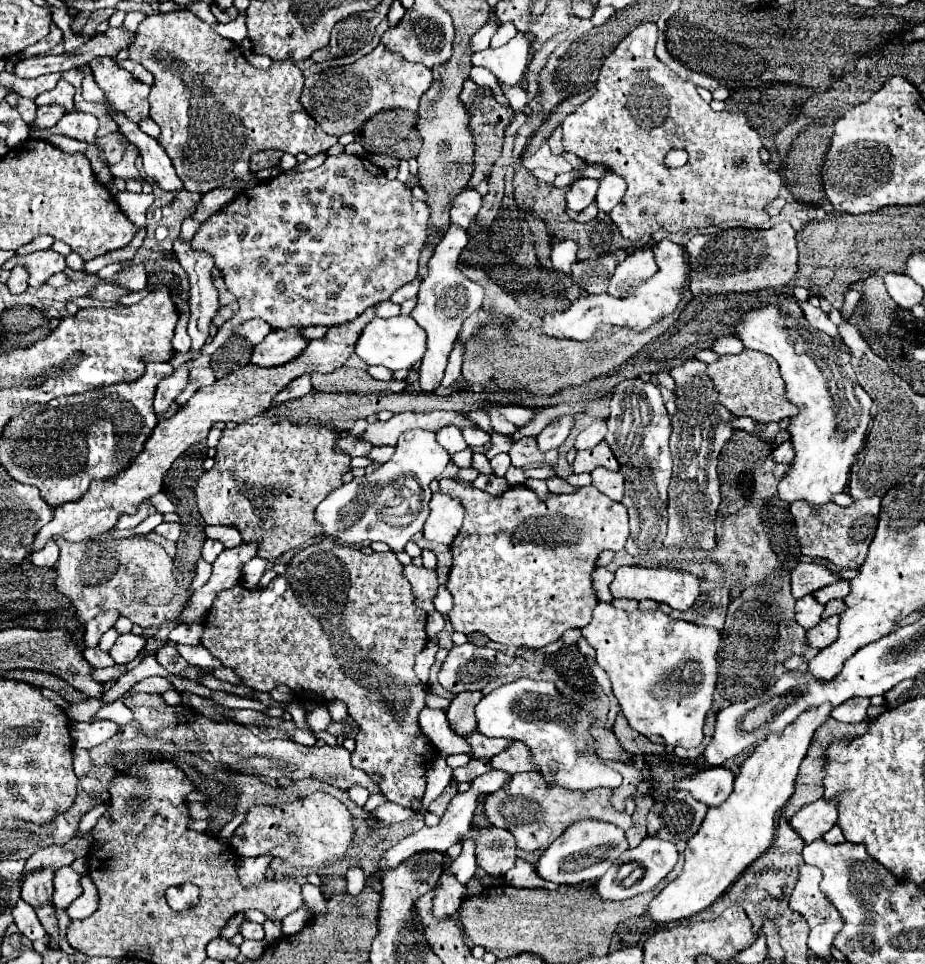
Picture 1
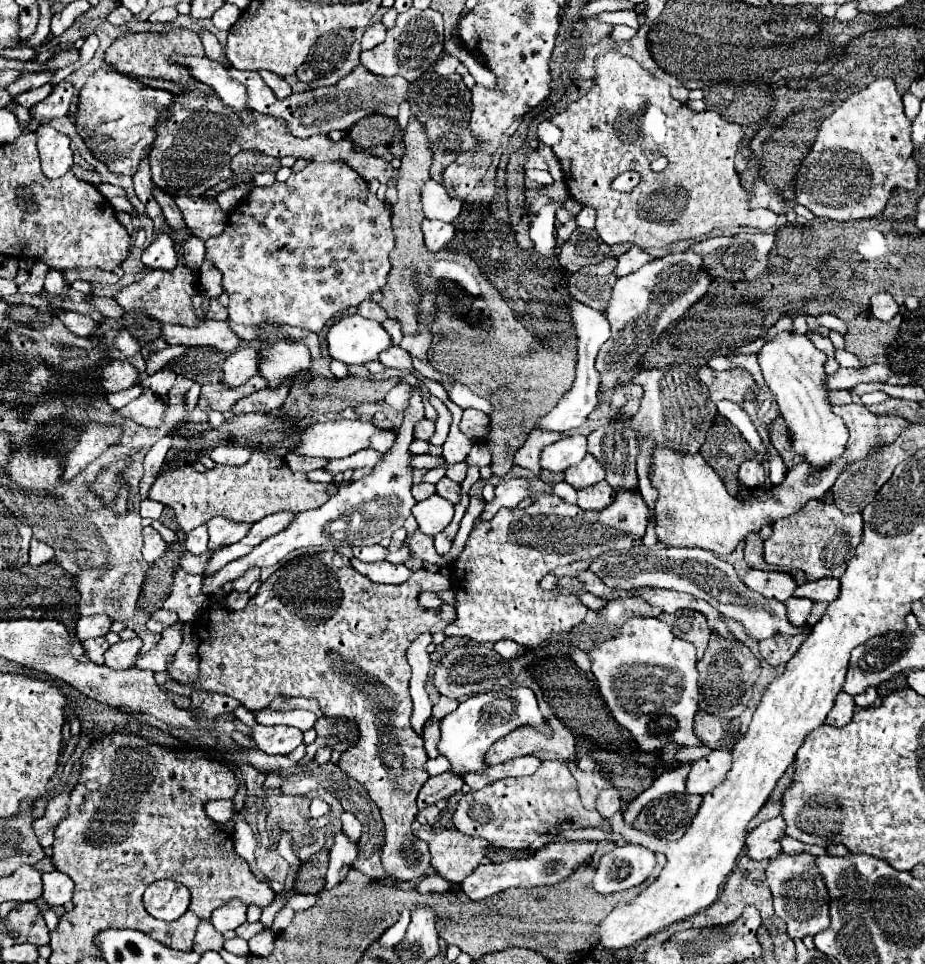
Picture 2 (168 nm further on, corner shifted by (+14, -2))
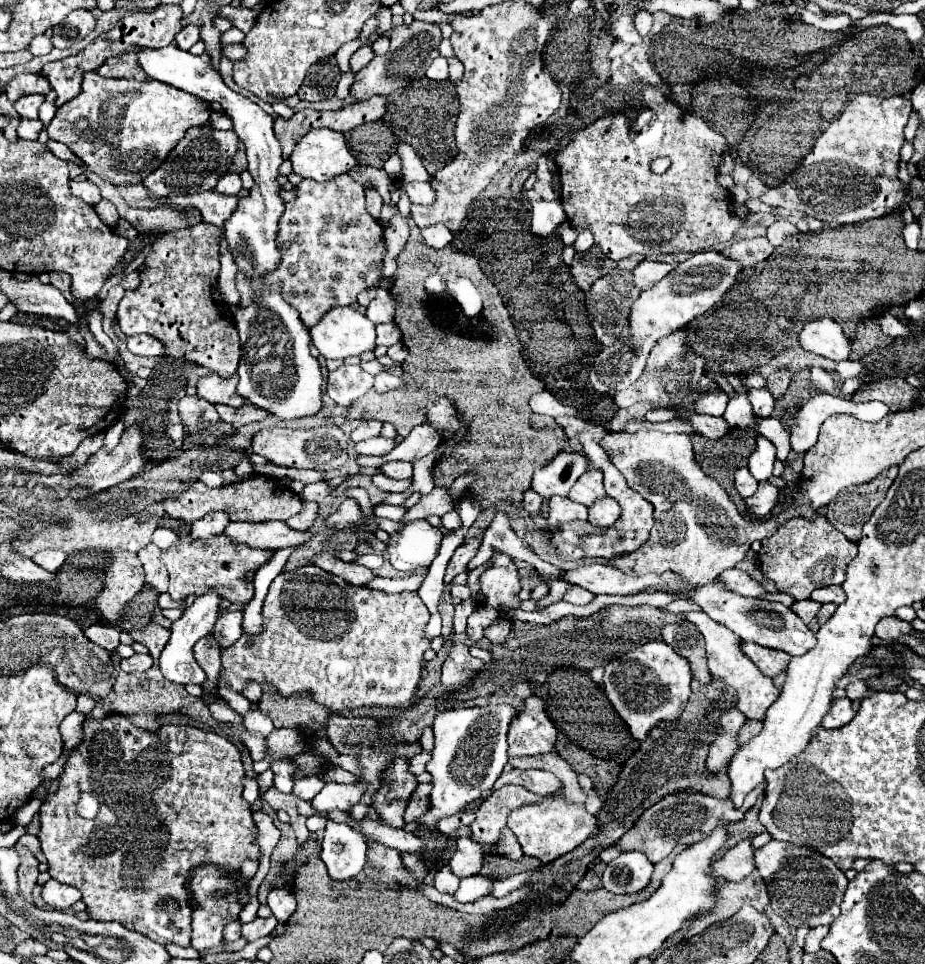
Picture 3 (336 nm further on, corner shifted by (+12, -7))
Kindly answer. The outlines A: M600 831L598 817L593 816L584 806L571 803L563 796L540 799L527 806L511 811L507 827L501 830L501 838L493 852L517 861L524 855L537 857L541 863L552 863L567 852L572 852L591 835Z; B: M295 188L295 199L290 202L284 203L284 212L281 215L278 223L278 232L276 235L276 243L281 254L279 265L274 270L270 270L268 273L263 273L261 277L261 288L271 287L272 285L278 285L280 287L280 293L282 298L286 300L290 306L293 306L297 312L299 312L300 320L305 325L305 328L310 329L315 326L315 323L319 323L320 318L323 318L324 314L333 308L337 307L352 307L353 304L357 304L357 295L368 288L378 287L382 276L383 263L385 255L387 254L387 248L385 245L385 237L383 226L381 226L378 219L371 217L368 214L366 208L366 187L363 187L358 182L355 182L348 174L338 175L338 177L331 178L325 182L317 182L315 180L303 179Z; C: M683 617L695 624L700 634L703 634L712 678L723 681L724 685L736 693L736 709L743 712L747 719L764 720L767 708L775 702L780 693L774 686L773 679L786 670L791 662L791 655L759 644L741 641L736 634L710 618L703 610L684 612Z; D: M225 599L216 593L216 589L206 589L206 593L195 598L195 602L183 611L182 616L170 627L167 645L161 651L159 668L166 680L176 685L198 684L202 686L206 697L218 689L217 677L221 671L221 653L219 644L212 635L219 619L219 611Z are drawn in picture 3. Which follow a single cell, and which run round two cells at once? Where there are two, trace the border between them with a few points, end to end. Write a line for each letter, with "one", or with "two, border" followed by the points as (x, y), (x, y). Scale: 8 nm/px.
A: two, border (507, 825), (517, 840), (524, 854)
B: one
C: two, border (742, 641), (740, 643), (742, 651), (761, 671), (772, 679)
D: two, border (211, 635), (201, 637), (192, 649), (196, 663), (206, 674), (206, 681), (202, 687)

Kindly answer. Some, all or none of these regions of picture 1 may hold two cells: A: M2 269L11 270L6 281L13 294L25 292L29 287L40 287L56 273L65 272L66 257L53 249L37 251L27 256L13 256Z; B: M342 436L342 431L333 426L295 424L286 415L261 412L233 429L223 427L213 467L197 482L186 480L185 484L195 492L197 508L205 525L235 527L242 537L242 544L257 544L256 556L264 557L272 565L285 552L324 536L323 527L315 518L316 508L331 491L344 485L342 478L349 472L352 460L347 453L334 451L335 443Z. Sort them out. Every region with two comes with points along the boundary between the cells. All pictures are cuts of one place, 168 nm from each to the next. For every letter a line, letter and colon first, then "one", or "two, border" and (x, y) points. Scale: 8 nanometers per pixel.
A: two, border (11, 270), (17, 264), (22, 264), (28, 272), (28, 284), (30, 286)
B: one

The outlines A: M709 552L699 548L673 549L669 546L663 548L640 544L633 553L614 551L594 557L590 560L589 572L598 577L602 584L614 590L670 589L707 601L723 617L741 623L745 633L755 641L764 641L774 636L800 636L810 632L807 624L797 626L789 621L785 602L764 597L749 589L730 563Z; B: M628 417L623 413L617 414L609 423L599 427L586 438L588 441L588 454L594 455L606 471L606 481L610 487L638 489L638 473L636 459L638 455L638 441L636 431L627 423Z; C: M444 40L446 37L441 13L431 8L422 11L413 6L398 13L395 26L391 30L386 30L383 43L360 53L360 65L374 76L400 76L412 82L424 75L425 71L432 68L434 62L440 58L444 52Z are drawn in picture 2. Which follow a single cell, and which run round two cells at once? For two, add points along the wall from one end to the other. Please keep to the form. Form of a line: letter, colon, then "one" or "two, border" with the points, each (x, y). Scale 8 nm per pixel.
A: one
B: one
C: one

